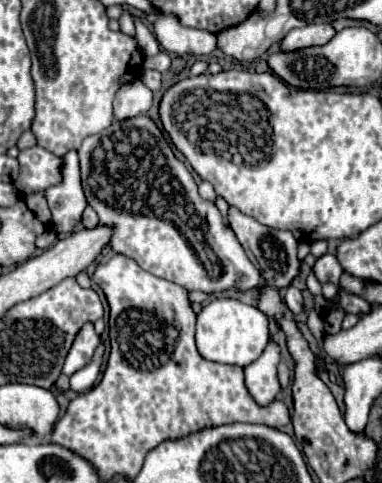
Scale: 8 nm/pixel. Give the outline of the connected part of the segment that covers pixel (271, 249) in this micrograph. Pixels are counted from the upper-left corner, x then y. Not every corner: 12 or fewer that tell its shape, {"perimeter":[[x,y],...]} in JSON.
{"perimeter":[[234,207],[228,225],[264,281],[286,289],[300,275],[298,241]]}

